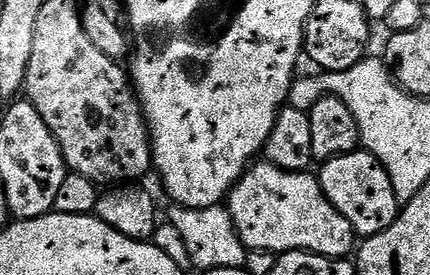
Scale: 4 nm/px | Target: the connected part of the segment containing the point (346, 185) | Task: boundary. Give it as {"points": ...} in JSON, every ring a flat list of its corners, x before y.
{"points":[[357,150,350,154,342,154,338,158,330,158,319,165,318,179,326,198,350,222,357,237,367,238,374,234,382,234,396,221,402,201,394,194,394,186,390,182,390,174,370,153]]}

